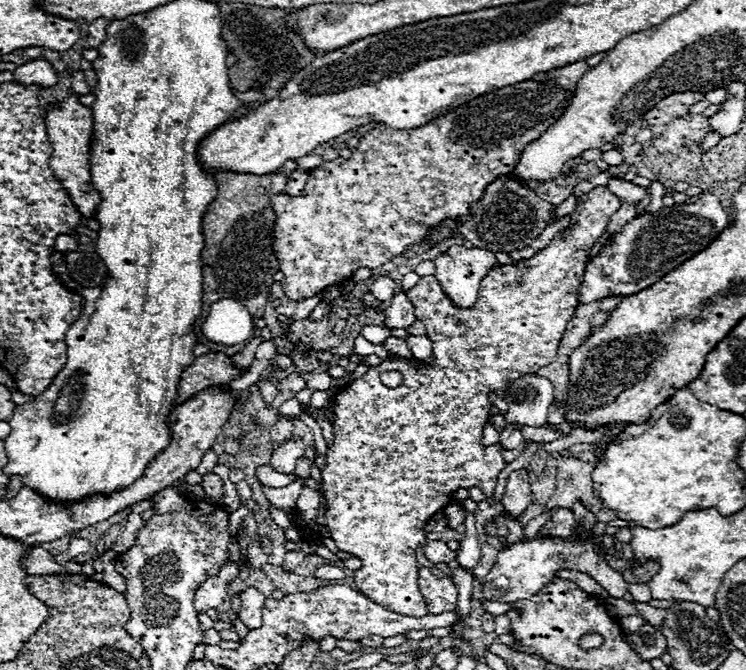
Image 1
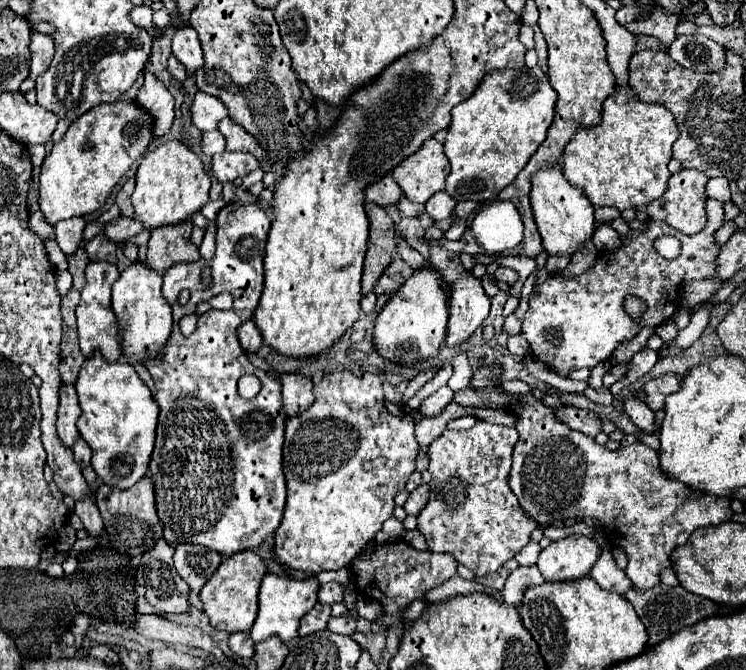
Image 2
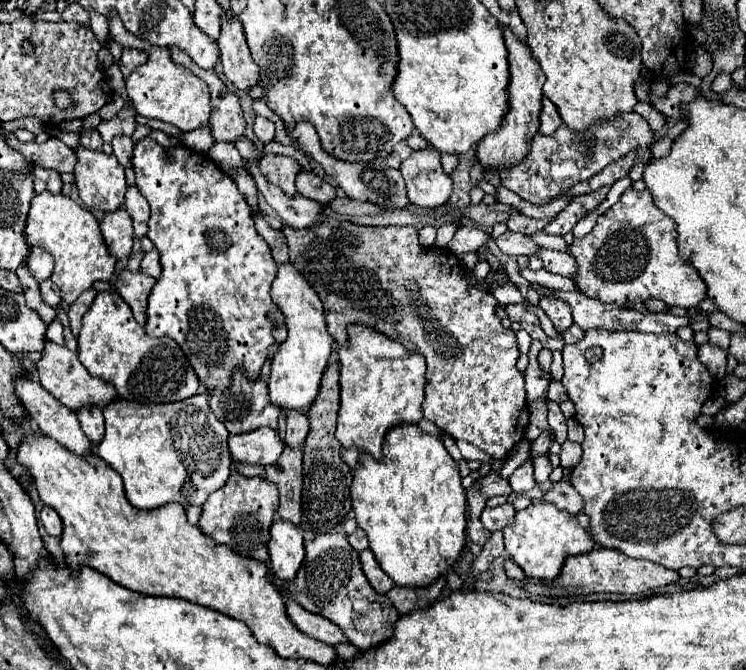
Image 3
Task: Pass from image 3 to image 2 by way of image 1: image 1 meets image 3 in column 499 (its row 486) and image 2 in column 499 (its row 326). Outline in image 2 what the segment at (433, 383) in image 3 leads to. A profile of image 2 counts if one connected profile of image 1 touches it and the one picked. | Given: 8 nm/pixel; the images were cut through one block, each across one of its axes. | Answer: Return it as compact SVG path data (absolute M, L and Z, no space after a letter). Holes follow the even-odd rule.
M478 420L470 430L444 430L430 444L430 498L424 510L418 514L418 530L426 536L426 542L432 552L446 552L458 564L470 568L476 576L488 576L496 572L504 562L514 558L522 546L530 542L532 530L538 526L518 504L516 496L508 486L508 474L512 464L512 448L518 440L516 428L496 426Z

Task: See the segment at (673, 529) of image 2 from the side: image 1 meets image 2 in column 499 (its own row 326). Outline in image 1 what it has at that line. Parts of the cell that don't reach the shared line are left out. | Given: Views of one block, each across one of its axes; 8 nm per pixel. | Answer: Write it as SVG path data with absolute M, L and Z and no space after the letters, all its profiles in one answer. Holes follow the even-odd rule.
M396 294L392 298L392 304L384 310L384 316L386 316L384 324L388 328L402 328L416 322L414 306L408 304L408 298L404 298L404 294Z

